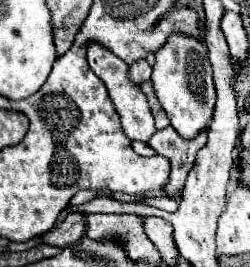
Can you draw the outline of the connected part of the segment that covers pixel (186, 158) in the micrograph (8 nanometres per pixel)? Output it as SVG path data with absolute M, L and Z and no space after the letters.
M171 125L167 129L157 131L151 137L149 145L159 155L163 155L171 161L171 177L169 177L169 183L165 185L165 191L169 197L181 193L185 177L195 163L195 155L205 145L205 141L207 141L205 129L203 129L203 133L197 133L197 137L193 137L193 141L185 141L185 139L181 139L181 135Z

